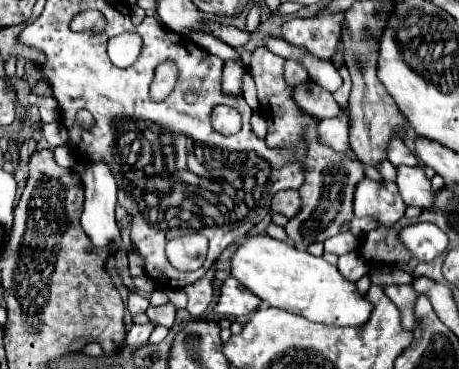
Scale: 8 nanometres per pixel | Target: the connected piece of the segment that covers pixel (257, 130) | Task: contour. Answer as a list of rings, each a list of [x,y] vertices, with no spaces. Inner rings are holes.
[[[254,112],[250,123],[254,133],[261,139],[264,139],[267,134],[267,122],[258,112]]]

